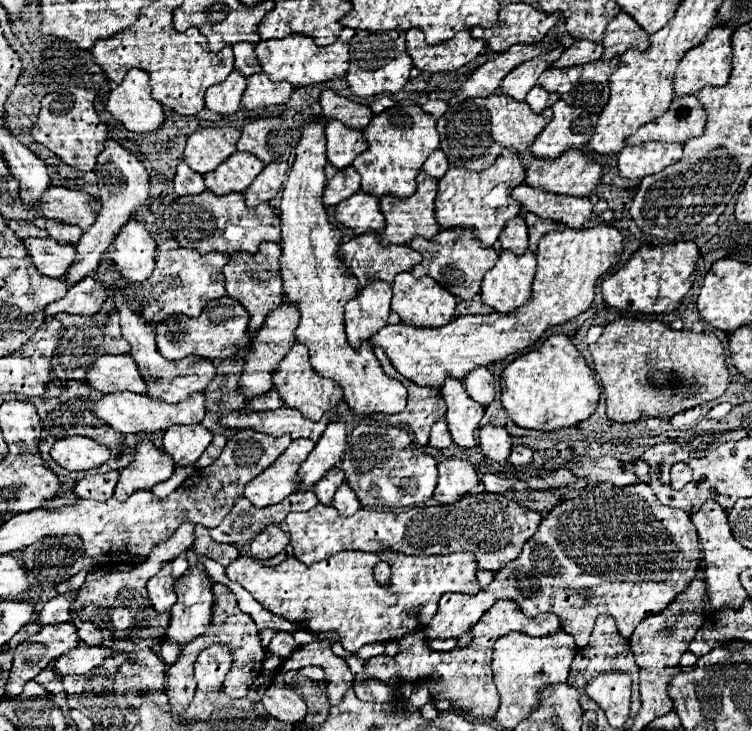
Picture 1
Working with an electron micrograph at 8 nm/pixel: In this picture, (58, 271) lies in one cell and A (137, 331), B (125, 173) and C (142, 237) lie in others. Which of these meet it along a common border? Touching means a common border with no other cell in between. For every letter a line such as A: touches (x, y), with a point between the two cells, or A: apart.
A: apart
B: touches (72, 263)
C: apart

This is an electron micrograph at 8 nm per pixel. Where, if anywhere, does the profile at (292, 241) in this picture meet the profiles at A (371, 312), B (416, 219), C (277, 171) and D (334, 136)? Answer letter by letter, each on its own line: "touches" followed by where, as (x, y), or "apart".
A: touches (344, 326)
B: apart
C: touches (285, 180)
D: touches (325, 142)

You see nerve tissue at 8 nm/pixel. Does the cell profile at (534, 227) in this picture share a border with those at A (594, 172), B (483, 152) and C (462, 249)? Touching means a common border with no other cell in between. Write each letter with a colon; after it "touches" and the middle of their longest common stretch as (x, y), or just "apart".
A: apart
B: apart
C: apart

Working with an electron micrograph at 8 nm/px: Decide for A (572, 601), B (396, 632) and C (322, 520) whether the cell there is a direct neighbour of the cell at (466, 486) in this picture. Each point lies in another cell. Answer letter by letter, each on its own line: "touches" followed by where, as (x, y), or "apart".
A: apart
B: apart
C: touches (457, 500)

